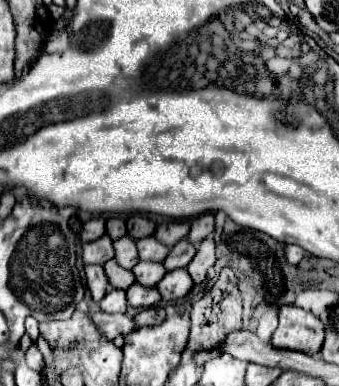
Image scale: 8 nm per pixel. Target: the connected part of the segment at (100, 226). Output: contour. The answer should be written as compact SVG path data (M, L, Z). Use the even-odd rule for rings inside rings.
M99 217L99 219L91 219L83 225L83 231L81 231L81 241L87 243L87 241L95 241L99 237L105 235L105 221Z

